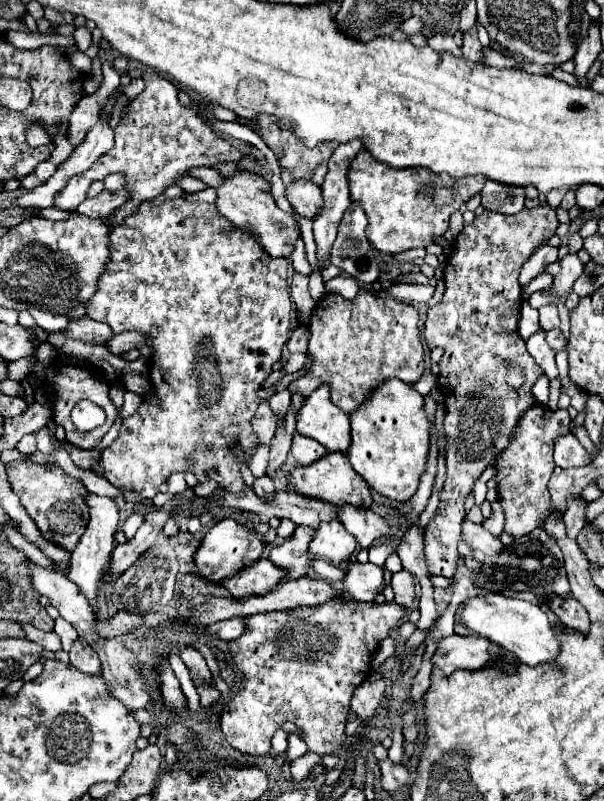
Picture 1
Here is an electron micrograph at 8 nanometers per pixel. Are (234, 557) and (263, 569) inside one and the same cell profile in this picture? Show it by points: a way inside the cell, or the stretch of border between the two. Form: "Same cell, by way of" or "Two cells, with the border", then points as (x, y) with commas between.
Two cells, with the border (216, 584), (226, 580), (228, 577), (234, 576), (237, 572), (241, 571), (241, 568), (253, 564), (253, 562), (261, 558)

